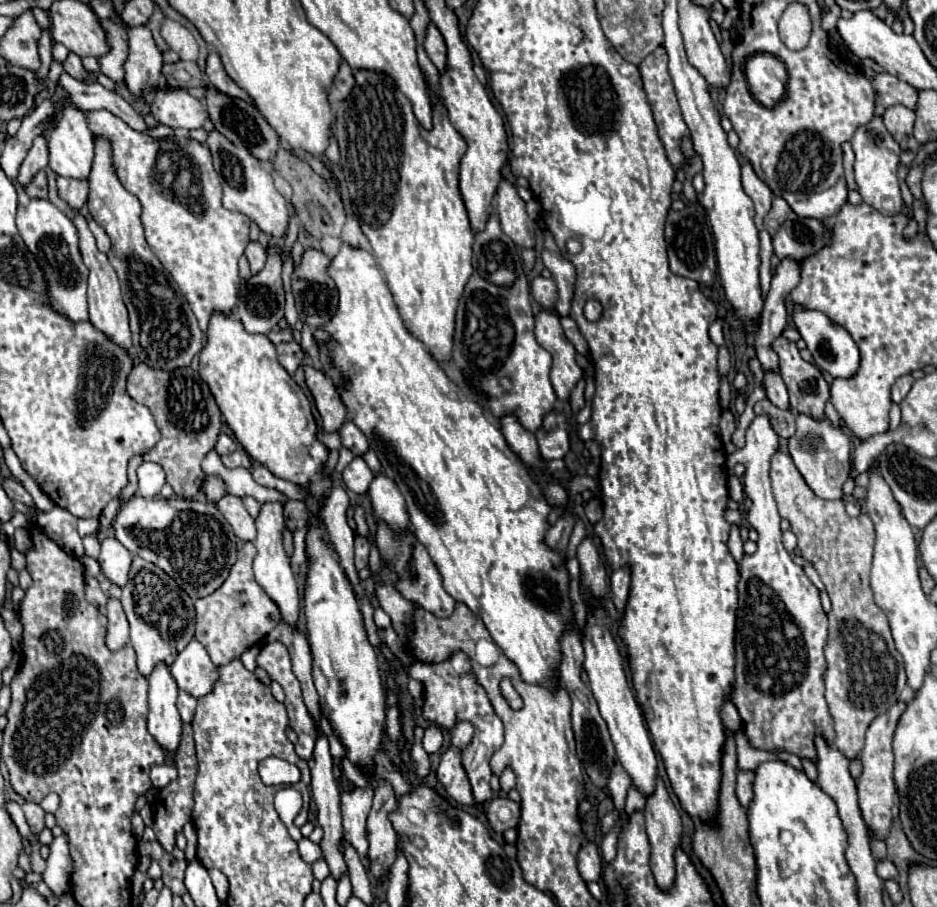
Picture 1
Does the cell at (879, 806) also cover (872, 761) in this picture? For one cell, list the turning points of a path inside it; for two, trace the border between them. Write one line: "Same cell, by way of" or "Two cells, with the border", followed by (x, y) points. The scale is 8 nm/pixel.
Same cell, by way of (875, 784)

